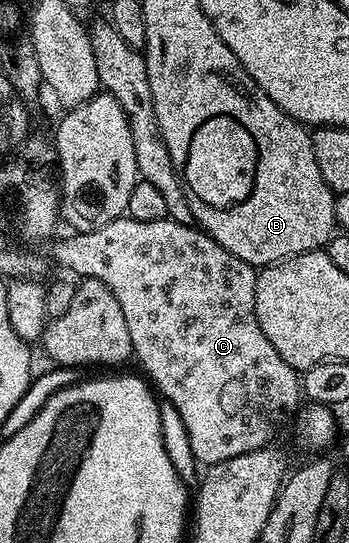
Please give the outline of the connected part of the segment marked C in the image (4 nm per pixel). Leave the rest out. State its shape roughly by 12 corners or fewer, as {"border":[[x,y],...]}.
{"border":[[207,232],[57,243],[114,294],[204,466],[275,441],[302,380]]}

